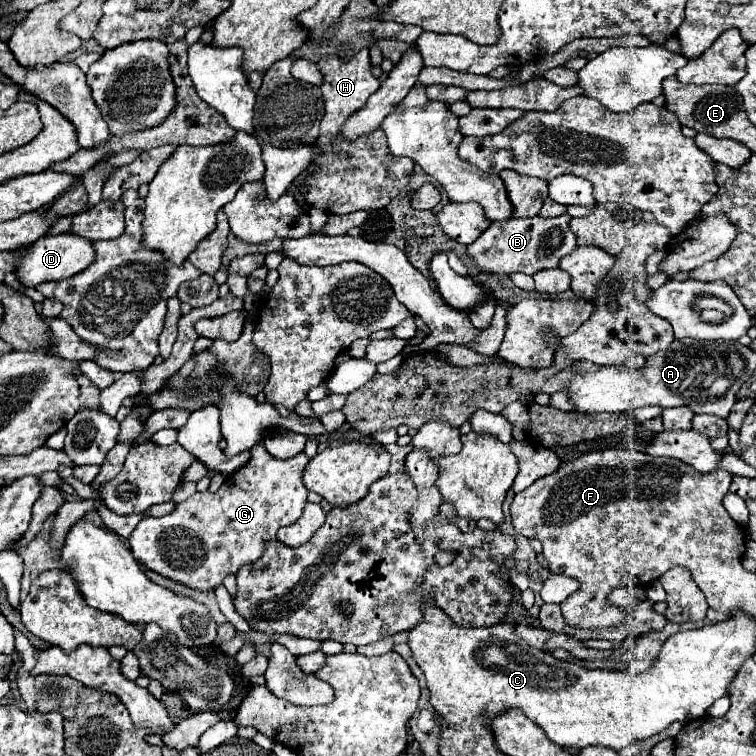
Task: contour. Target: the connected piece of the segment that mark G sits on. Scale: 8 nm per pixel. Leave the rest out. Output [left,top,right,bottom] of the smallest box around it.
[128,442,310,590]

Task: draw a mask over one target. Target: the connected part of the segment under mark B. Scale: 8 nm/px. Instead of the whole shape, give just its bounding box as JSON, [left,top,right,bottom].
[468,214,576,274]

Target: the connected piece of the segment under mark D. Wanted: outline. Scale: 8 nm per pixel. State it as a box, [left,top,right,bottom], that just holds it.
[16,232,96,288]

